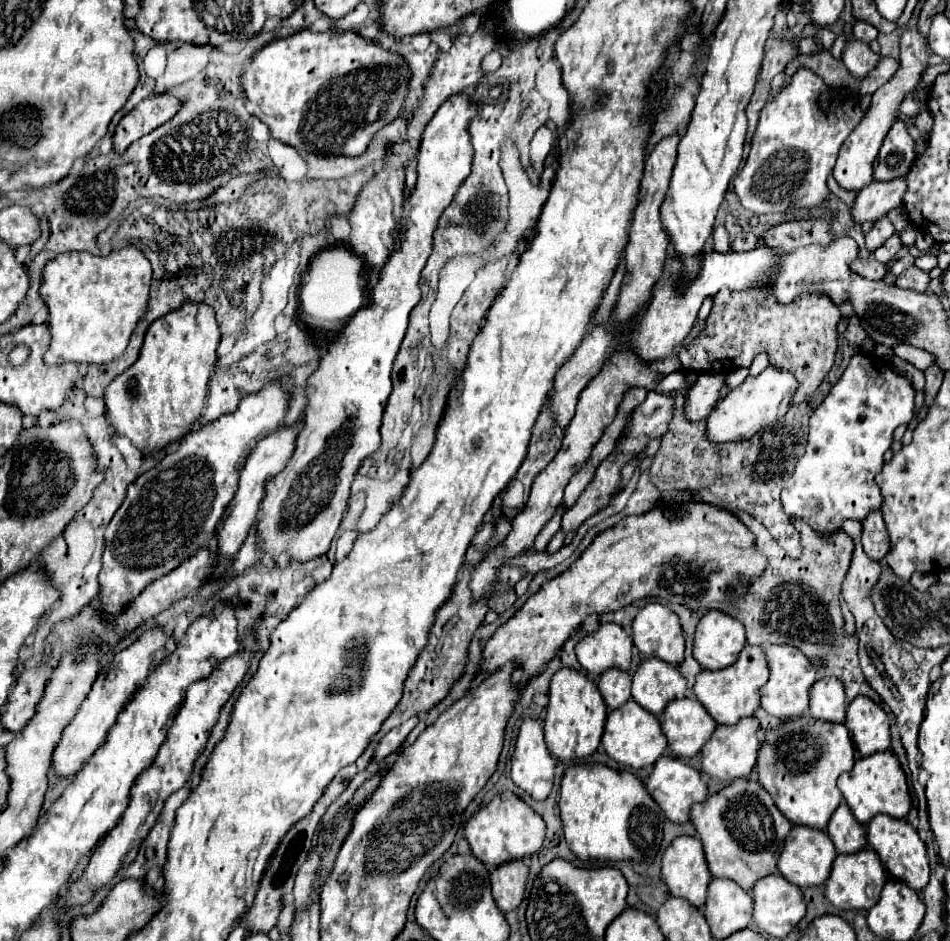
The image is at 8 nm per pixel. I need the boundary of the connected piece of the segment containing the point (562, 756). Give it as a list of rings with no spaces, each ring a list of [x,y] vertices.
[[[561,668],[551,678],[549,706],[543,724],[545,724],[547,748],[557,760],[571,762],[593,756],[599,748],[605,730],[605,720],[607,720],[607,704],[605,700],[601,700],[601,692],[597,692],[597,684],[591,678],[571,668]]]

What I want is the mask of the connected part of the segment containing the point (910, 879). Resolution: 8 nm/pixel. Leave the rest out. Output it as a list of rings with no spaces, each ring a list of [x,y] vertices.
[[[877,814],[867,828],[867,840],[869,846],[879,854],[885,868],[895,876],[897,880],[903,880],[913,890],[923,890],[929,882],[929,860],[923,840],[919,838],[917,830],[907,820],[897,820],[887,814]]]

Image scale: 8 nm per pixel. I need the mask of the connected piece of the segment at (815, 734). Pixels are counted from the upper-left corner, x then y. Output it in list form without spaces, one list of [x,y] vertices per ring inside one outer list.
[[[799,716],[767,732],[759,748],[757,772],[761,786],[771,794],[781,814],[799,826],[825,830],[841,802],[837,778],[855,764],[855,748],[845,724]]]

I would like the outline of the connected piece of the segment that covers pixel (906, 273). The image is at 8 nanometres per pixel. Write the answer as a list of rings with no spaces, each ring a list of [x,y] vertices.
[[[911,266],[907,270],[903,270],[897,278],[895,278],[895,286],[899,288],[909,288],[909,290],[919,290],[925,292],[929,284],[929,274],[919,270],[917,266]]]

